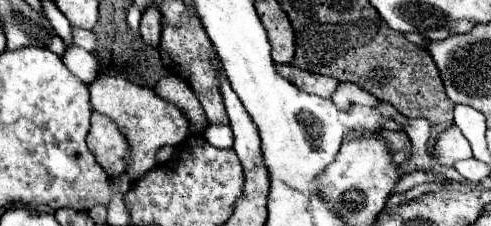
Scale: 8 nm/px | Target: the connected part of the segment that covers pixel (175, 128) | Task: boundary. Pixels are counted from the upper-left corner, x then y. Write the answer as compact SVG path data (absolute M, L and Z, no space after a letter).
M100 76L90 84L90 98L92 98L92 110L110 118L122 136L128 142L128 166L126 176L130 182L140 180L146 176L152 168L156 168L156 152L162 146L178 146L188 136L188 122L178 108L162 98L158 98L150 88L138 86L122 76Z

